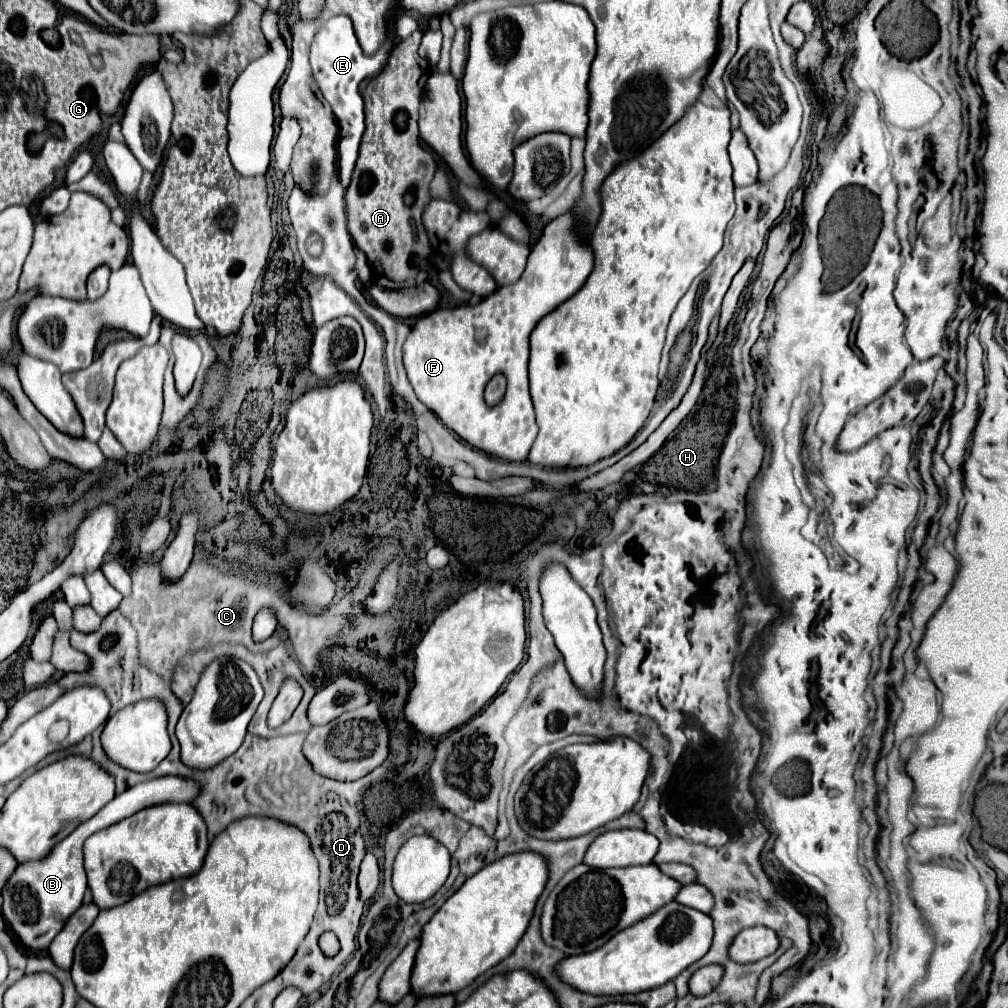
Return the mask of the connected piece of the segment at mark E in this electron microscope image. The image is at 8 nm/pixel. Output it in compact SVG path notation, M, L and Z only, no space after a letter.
M334 16L334 18L326 20L320 26L320 30L316 32L314 42L312 42L310 66L312 66L314 80L316 80L322 96L332 106L332 112L334 112L334 116L338 120L338 126L340 126L340 134L338 134L338 176L340 176L340 184L346 188L350 184L350 176L352 176L352 170L354 170L354 164L356 164L356 158L358 158L358 144L360 144L360 138L362 138L362 132L364 132L364 100L358 92L358 86L364 78L372 76L370 74L370 58L362 52L358 40L354 36L352 20L348 16Z

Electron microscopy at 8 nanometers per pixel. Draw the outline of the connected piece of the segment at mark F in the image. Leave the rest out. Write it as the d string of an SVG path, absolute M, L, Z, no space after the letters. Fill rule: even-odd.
M566 212L544 228L520 280L496 288L476 306L424 314L402 346L402 362L416 398L462 440L508 462L526 460L538 434L528 388L530 332L540 318L574 296L592 272L592 248L574 238L576 220L570 216ZM494 374L504 374L508 386L504 400L488 408L482 394Z

